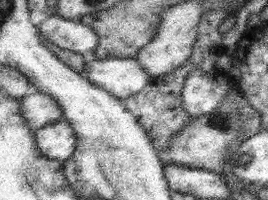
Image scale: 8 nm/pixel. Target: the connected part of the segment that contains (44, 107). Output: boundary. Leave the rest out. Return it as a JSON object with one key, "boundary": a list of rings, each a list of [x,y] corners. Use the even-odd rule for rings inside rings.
{"boundary":[[[37,92],[21,98],[19,102],[23,118],[34,132],[63,119],[61,106],[49,95]]]}

